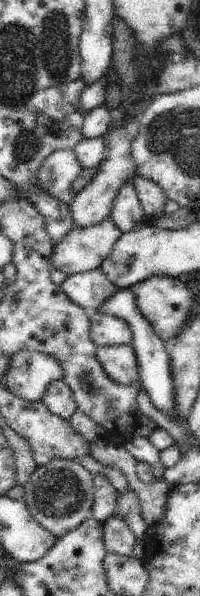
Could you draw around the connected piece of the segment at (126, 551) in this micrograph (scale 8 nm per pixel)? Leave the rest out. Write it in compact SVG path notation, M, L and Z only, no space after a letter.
M118 516L107 518L101 526L104 546L107 553L116 553L132 557L134 543L137 539L134 531Z

